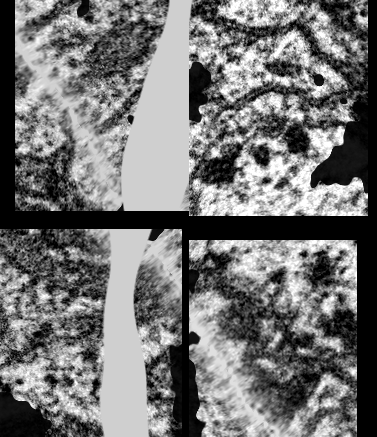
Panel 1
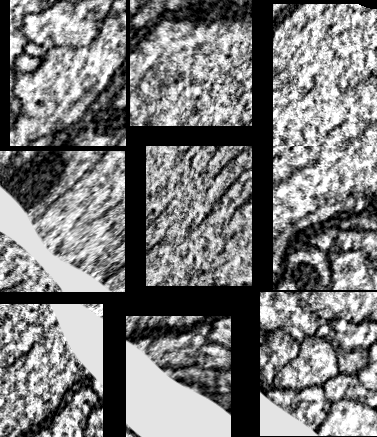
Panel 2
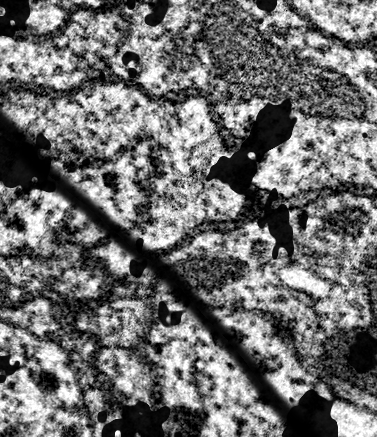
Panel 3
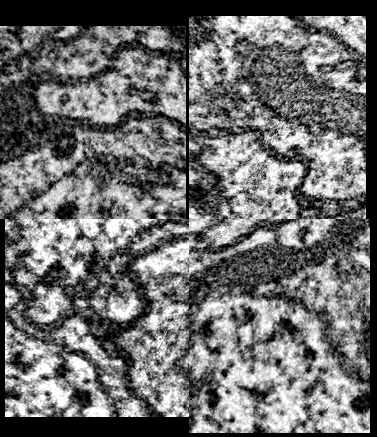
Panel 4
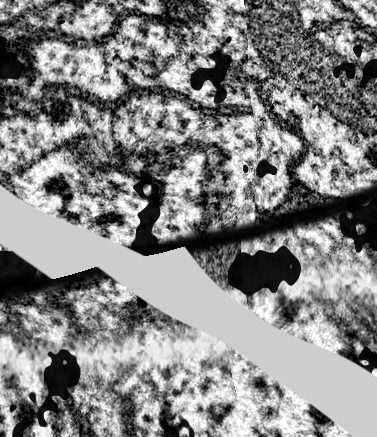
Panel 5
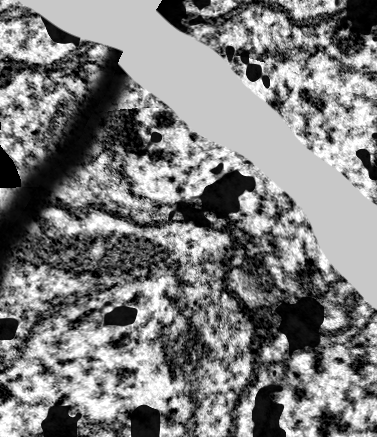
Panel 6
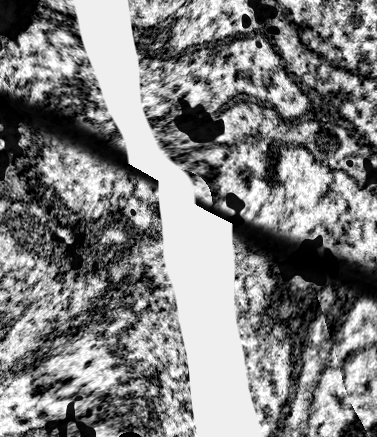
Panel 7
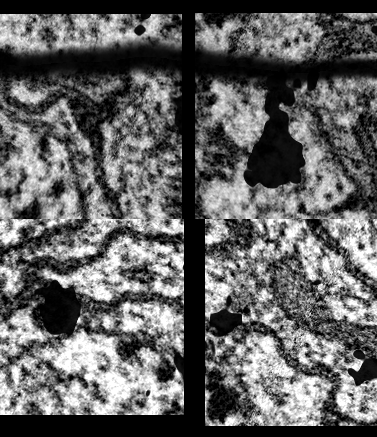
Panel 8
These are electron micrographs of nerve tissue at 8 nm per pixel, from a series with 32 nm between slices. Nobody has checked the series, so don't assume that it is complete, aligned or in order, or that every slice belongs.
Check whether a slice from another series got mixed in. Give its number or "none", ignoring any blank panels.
2

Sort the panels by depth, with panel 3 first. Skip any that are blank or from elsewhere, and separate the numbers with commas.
3, 5, 4, 6, 8, 1, 7

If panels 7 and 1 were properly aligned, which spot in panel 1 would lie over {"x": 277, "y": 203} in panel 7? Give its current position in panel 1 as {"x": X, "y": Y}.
{"x": 305, "y": 174}

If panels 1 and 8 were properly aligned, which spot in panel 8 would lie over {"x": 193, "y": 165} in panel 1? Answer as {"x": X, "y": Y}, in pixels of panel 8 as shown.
{"x": 256, "y": 395}

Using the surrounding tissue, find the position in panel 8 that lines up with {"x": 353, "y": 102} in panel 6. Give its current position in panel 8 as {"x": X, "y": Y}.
{"x": 9, "y": 378}

